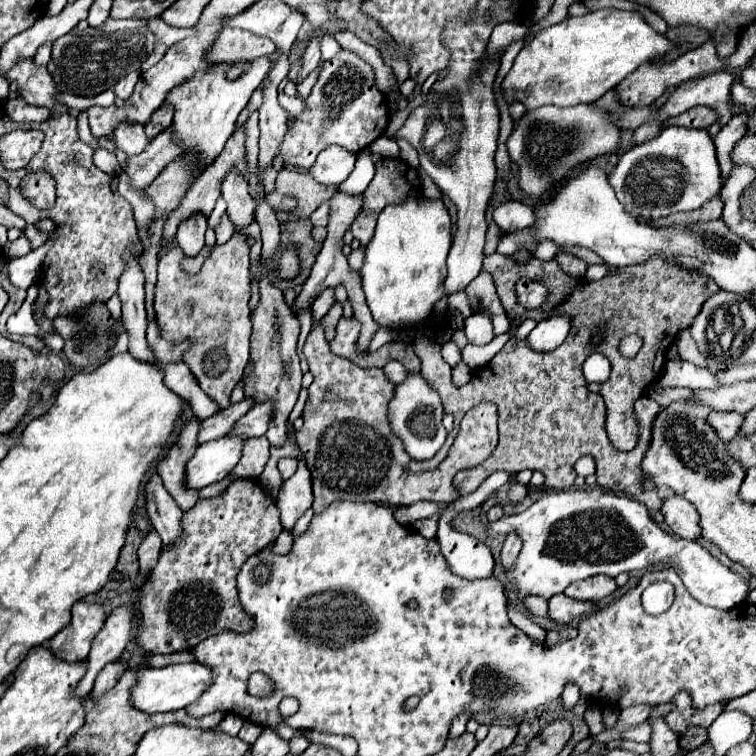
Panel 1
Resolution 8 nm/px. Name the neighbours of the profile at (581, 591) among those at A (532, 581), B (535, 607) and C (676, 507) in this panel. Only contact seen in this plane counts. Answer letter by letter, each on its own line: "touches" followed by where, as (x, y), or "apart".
A: touches (586, 578)
B: apart
C: apart

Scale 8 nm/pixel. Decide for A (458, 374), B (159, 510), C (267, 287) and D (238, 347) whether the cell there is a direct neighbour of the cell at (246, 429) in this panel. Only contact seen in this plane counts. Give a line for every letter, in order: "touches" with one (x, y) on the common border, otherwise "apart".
A: apart
B: apart
C: touches (273, 413)
D: apart

